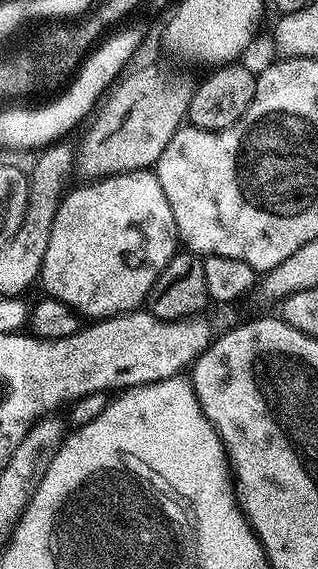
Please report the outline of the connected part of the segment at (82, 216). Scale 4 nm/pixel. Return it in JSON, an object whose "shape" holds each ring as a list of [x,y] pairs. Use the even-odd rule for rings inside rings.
{"shape":[[[139,169],[133,173],[119,173],[84,183],[81,189],[61,196],[38,281],[41,286],[44,284],[43,292],[47,296],[66,303],[81,318],[119,317],[122,313],[139,310],[147,302],[148,292],[176,252],[178,234],[174,211],[170,211],[170,203],[155,172]]]}

